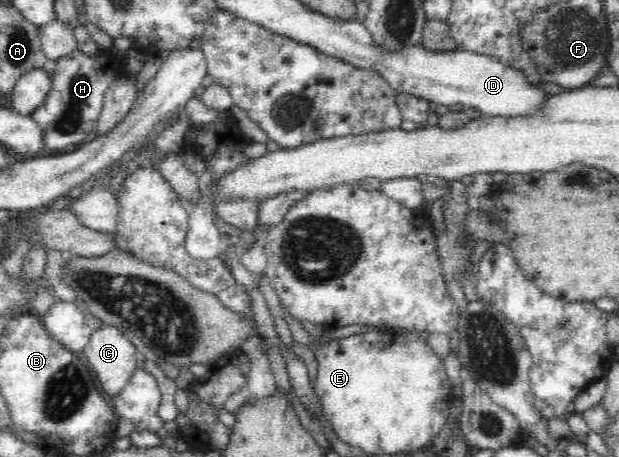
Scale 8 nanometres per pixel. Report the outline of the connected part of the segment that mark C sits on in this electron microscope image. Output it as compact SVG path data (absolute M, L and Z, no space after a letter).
M105 324L90 335L90 342L84 347L81 357L94 369L100 387L109 396L116 396L126 385L132 373L136 369L138 351L126 335L118 329L118 326Z

